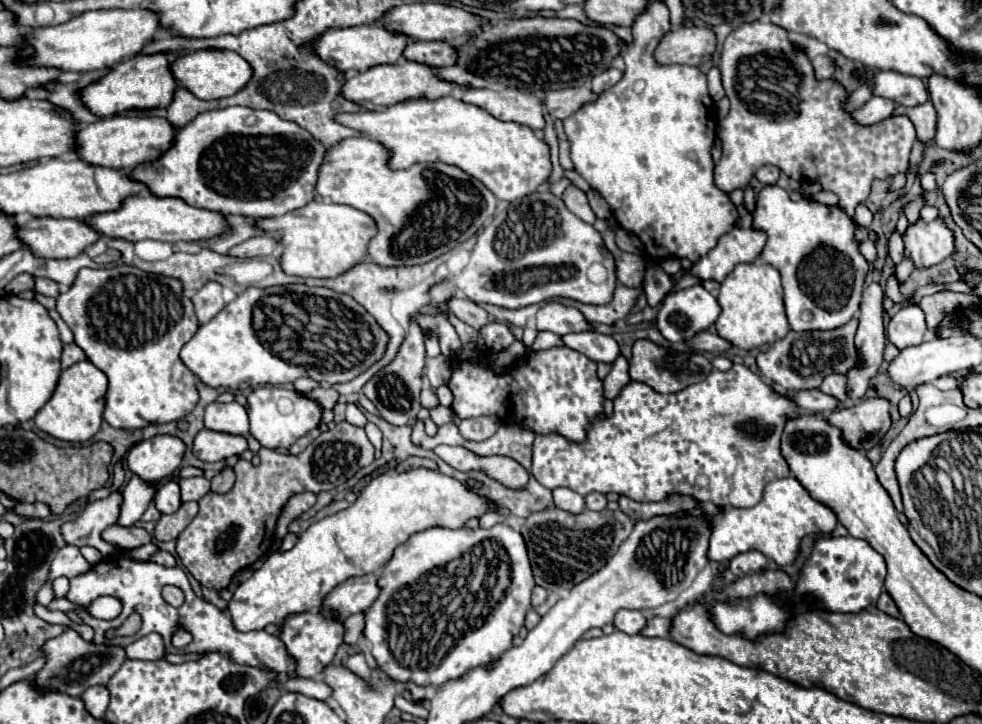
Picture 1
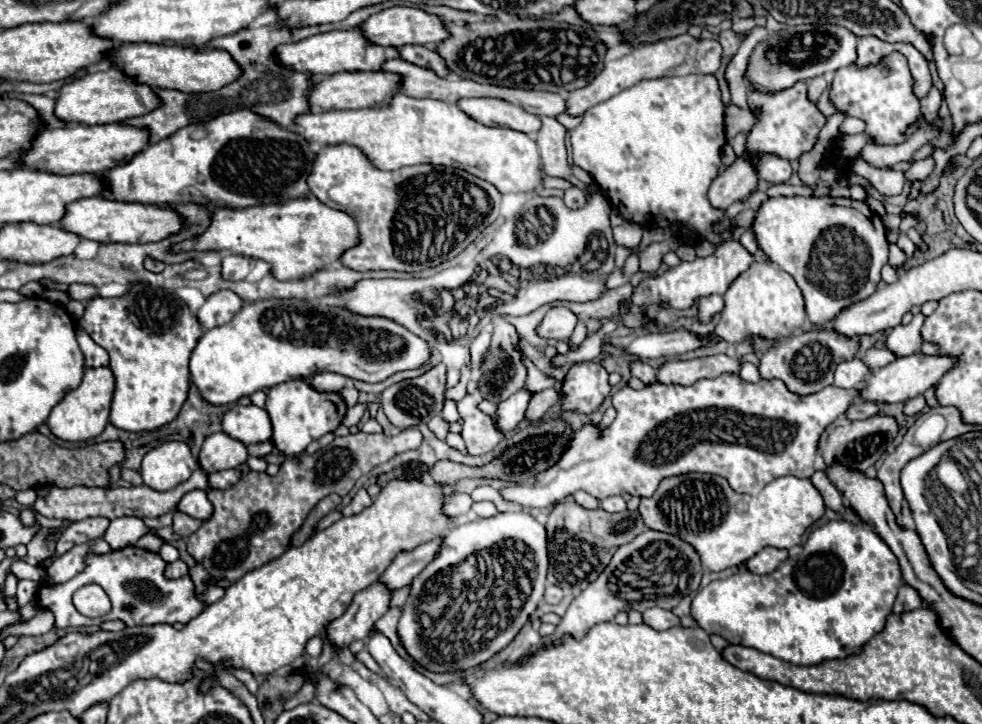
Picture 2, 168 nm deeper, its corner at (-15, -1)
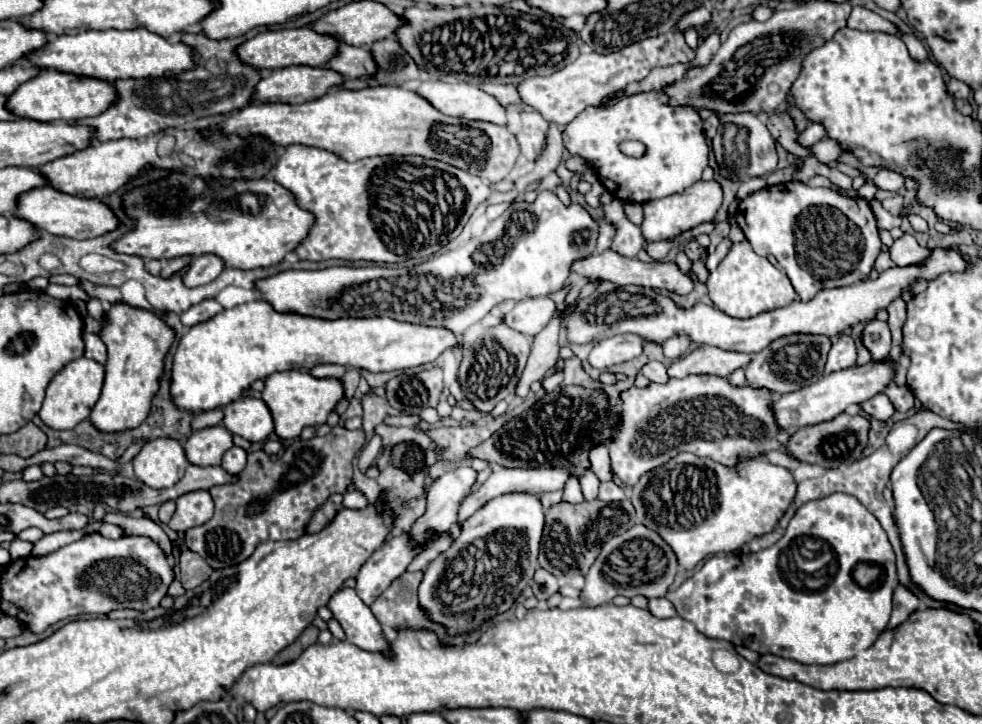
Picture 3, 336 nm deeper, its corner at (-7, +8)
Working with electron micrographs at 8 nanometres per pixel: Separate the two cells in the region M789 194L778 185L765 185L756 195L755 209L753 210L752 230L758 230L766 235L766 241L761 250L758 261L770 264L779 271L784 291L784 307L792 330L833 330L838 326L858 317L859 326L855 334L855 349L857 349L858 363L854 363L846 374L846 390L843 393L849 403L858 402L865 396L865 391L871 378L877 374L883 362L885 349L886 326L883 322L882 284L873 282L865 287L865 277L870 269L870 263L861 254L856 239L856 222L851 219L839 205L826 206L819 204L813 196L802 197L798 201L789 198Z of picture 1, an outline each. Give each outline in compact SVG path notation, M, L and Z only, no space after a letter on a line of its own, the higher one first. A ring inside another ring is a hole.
M765 185L756 195L751 229L766 235L758 261L770 264L779 271L784 291L784 307L792 330L833 330L858 317L865 277L871 265L860 252L856 239L856 222L839 205L819 204L811 195L796 202L789 196L778 185Z
M873 282L869 286L864 287L862 295L862 301L860 305L860 313L858 313L857 331L855 334L855 349L857 349L858 363L854 363L853 367L850 367L849 372L846 374L846 390L843 393L848 398L849 403L858 402L865 396L865 391L871 378L877 374L881 362L883 362L883 349L885 349L886 339L886 326L883 322L883 296L885 292L882 291L882 284Z

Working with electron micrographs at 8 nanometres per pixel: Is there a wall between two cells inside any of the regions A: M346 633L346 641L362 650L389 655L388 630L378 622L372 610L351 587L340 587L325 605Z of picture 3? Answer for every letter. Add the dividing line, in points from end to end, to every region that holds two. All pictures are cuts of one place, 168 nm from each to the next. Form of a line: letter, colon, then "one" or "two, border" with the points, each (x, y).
A: one

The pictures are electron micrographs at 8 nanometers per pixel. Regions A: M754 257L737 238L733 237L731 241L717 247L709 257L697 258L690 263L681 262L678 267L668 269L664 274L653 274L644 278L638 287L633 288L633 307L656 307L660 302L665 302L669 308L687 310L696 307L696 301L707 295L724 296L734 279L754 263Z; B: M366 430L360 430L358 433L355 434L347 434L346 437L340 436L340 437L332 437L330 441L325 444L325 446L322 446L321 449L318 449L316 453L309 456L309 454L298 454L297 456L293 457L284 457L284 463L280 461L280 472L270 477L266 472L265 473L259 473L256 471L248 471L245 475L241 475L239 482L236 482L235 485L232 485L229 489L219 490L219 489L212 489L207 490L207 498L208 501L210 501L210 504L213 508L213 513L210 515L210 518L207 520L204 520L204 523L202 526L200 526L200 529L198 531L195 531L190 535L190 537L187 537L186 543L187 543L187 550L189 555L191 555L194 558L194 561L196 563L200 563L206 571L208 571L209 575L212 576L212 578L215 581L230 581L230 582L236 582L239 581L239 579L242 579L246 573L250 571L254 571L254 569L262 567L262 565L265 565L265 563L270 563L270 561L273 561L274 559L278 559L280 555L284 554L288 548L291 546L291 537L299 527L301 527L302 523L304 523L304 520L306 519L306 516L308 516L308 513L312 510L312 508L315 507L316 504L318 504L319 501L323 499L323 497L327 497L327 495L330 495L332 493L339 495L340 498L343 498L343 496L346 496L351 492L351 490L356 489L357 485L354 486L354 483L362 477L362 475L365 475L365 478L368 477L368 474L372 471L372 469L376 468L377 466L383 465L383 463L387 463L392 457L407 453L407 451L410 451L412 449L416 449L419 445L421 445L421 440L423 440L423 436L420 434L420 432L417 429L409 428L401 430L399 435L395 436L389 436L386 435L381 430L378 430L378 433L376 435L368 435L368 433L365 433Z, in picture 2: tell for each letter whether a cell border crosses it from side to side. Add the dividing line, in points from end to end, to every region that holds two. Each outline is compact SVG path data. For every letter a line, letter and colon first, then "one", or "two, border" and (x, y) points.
A: one
B: one

